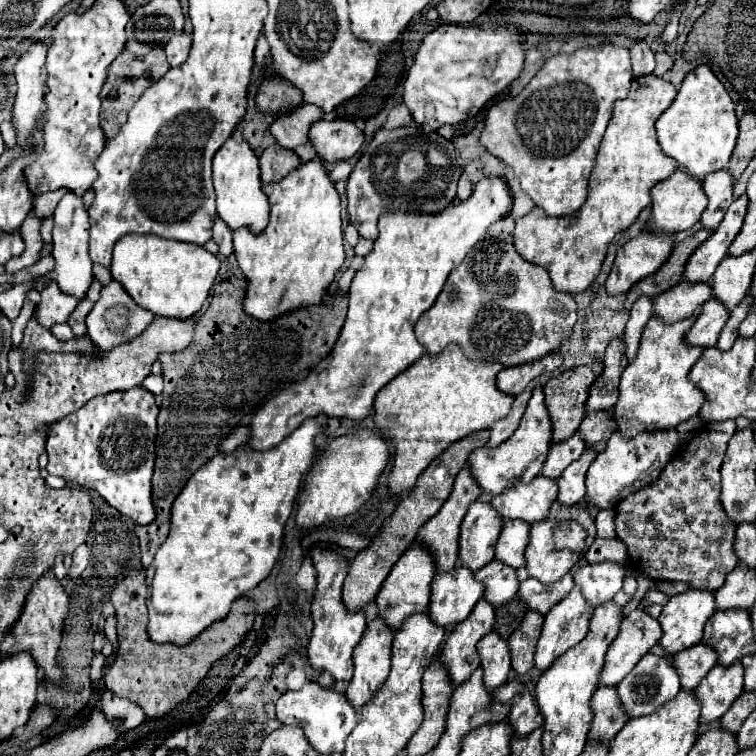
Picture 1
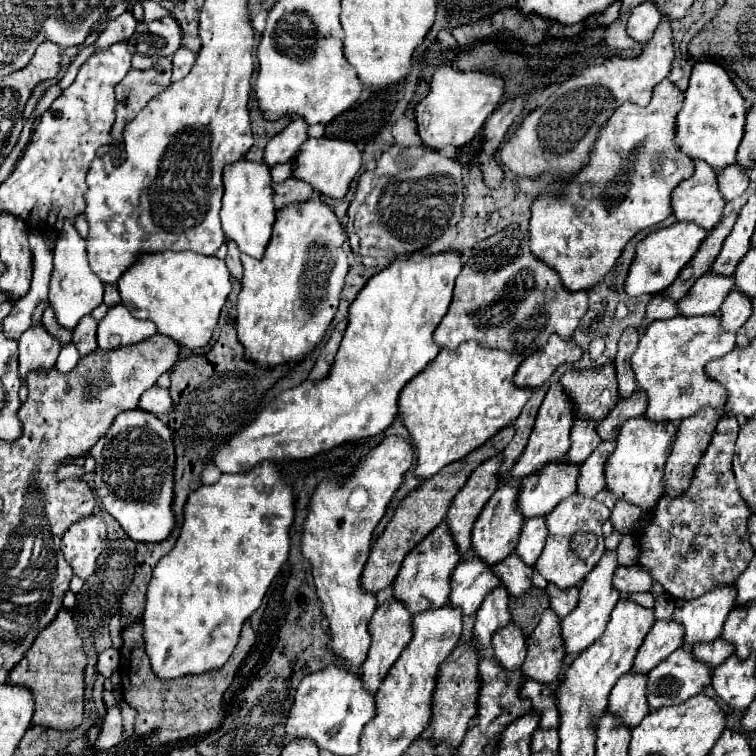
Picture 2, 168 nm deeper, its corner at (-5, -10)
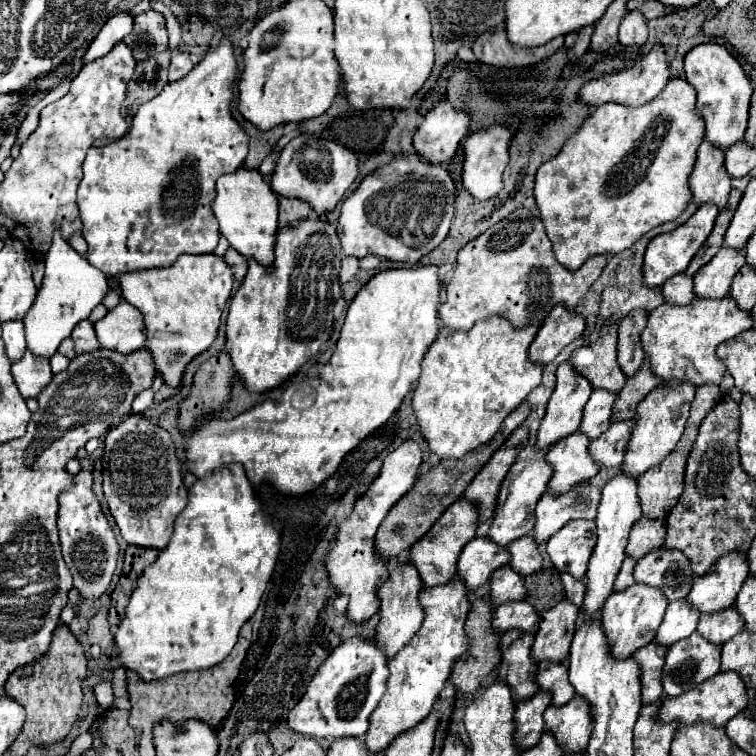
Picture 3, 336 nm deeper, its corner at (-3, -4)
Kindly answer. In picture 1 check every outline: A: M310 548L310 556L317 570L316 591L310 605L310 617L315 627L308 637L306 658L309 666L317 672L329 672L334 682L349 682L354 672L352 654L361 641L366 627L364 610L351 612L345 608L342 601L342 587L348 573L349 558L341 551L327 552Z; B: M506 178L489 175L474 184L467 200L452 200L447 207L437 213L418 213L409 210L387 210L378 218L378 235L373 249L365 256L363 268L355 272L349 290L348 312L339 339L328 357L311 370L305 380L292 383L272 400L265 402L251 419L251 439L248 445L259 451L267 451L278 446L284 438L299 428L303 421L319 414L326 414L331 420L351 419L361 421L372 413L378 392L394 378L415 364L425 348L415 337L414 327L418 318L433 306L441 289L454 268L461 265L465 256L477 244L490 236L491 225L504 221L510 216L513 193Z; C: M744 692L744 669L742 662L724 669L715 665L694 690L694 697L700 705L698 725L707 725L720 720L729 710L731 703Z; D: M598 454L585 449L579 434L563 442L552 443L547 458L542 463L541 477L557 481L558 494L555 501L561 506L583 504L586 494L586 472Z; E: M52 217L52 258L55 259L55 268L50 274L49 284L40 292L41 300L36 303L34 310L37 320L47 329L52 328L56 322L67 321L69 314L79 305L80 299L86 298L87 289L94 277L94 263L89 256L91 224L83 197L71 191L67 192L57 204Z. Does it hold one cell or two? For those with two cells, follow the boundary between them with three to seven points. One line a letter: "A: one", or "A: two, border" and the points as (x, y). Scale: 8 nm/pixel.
A: one
B: one
C: one
D: two, border (584, 448), (578, 458), (560, 474), (557, 480)
E: two, border (51, 279), (62, 291), (79, 299)

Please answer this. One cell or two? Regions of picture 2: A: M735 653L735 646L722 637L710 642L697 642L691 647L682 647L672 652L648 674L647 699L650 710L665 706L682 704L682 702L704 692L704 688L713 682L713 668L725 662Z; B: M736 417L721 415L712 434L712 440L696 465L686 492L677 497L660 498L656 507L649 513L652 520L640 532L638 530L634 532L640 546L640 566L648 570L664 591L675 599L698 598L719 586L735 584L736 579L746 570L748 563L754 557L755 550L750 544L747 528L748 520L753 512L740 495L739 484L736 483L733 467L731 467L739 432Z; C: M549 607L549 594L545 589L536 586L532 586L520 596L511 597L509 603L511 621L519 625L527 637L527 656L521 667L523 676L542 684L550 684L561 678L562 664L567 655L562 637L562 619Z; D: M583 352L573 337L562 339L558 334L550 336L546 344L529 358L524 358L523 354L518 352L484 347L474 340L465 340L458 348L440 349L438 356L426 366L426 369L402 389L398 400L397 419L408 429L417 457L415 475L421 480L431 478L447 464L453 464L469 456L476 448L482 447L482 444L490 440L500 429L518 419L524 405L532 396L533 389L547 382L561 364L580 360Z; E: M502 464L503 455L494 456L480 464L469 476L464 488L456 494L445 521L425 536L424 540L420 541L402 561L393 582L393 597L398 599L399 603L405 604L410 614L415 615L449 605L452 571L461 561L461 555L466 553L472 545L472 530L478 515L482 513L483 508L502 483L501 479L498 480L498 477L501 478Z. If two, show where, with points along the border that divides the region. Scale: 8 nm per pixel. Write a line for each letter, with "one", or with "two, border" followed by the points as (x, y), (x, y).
A: two, border (691, 647), (693, 655), (697, 659), (705, 661), (712, 669)
B: one
C: two, border (548, 609), (539, 617), (527, 637)
D: two, border (524, 358), (517, 367), (513, 380), (519, 386), (532, 389)
E: two, border (444, 521), (447, 523), (453, 541), (461, 554)

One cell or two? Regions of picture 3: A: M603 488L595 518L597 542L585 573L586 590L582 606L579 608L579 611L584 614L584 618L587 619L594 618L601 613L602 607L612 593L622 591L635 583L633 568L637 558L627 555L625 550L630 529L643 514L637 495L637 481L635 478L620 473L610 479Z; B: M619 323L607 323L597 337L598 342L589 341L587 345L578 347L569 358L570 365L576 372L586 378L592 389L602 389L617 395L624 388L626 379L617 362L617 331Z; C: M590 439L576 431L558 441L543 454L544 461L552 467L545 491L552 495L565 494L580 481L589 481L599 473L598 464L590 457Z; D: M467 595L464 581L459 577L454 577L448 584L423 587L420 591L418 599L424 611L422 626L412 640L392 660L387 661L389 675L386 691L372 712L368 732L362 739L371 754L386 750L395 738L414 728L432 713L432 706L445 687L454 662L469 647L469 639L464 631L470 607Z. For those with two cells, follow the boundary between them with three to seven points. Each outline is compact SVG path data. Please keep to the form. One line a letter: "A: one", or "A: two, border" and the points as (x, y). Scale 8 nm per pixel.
A: two, border (626, 554), (621, 561), (613, 582), (615, 590)
B: one
C: one
D: one

